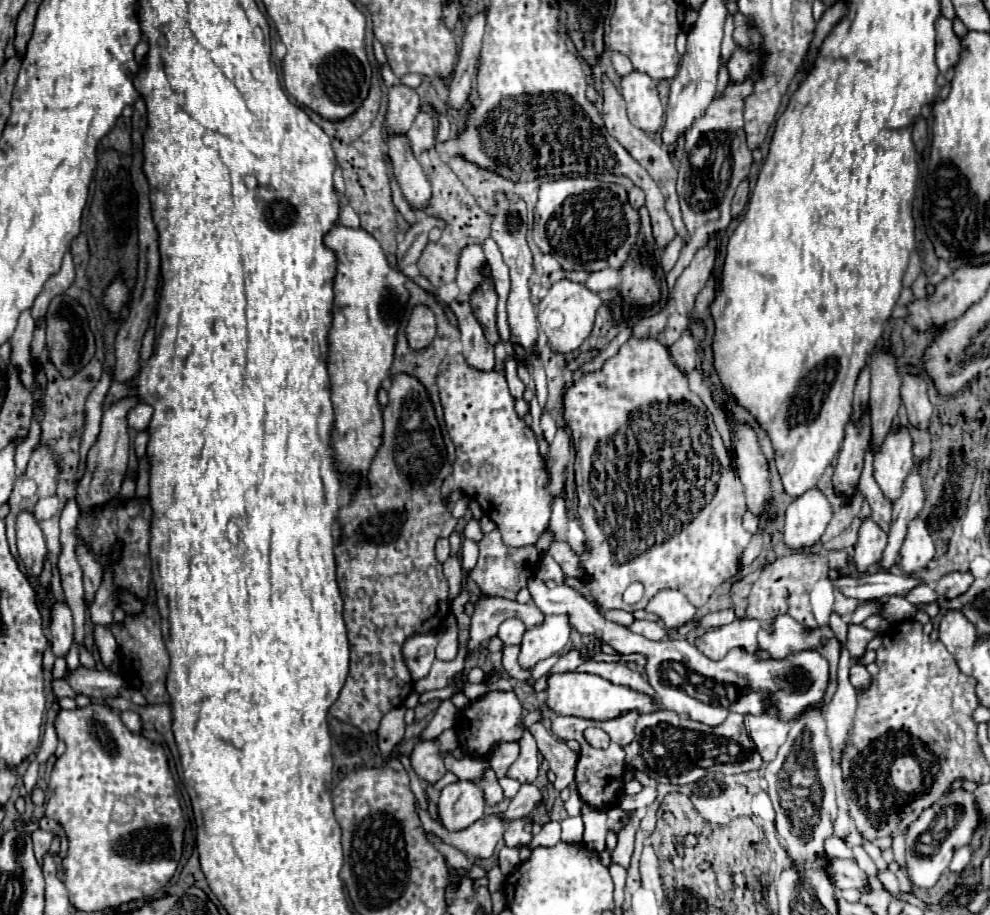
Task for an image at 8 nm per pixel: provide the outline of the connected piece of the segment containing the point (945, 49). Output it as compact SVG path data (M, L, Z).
M947 18L937 20L937 66L939 72L945 74L959 62L961 54L961 40L953 32L953 22Z

